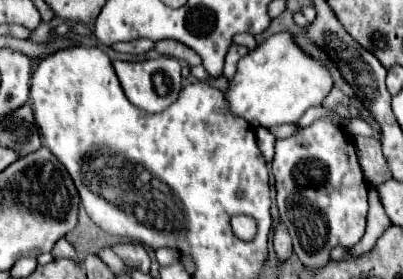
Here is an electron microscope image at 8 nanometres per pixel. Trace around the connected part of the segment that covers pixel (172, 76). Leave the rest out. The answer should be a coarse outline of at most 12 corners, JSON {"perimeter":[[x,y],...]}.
{"perimeter":[[159,57],[113,61],[135,107],[161,113],[177,101],[181,65]]}

